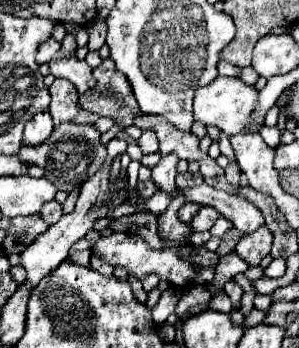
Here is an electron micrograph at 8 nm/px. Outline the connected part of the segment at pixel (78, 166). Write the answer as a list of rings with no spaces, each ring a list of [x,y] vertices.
[[[66,122],[54,128],[54,134],[50,136],[50,142],[46,142],[46,146],[34,146],[34,150],[26,150],[22,146],[18,158],[26,158],[28,162],[44,168],[44,178],[48,178],[56,186],[56,190],[76,192],[82,182],[86,182],[86,178],[98,172],[98,144],[100,132],[94,124]]]

